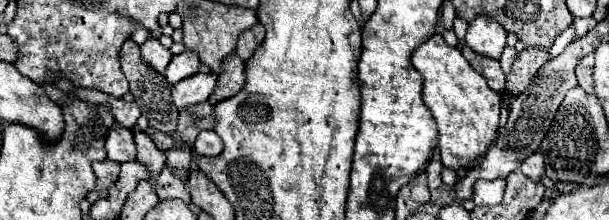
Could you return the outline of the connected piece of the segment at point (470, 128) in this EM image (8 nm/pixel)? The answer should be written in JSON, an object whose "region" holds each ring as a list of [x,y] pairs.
{"region":[[[433,35],[411,55],[413,67],[423,75],[423,103],[431,109],[439,127],[441,161],[449,169],[463,169],[485,155],[489,143],[497,137],[501,95],[493,93],[487,79],[481,77],[457,47],[449,47],[443,35]]]}

